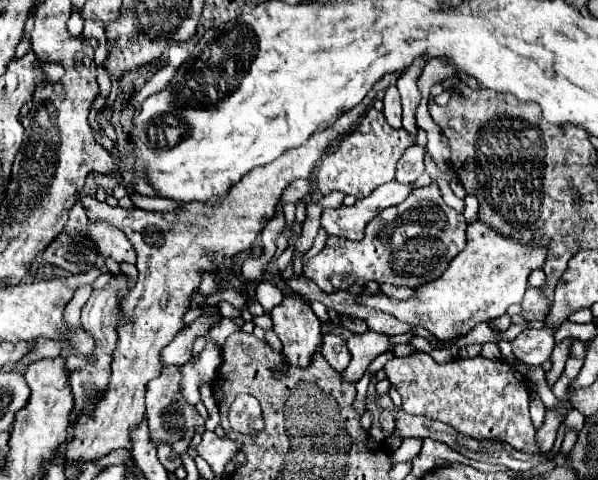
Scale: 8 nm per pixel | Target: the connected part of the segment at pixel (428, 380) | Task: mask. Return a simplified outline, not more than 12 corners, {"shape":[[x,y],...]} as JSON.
{"shape":[[505,359],[385,365],[403,409],[539,453],[525,377]]}

